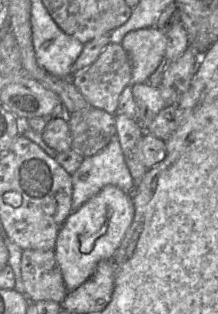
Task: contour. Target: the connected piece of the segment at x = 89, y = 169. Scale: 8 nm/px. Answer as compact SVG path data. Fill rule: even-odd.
M117 134L97 154L84 157L80 167L71 176L72 212L107 185L114 185L131 195L135 188Z

